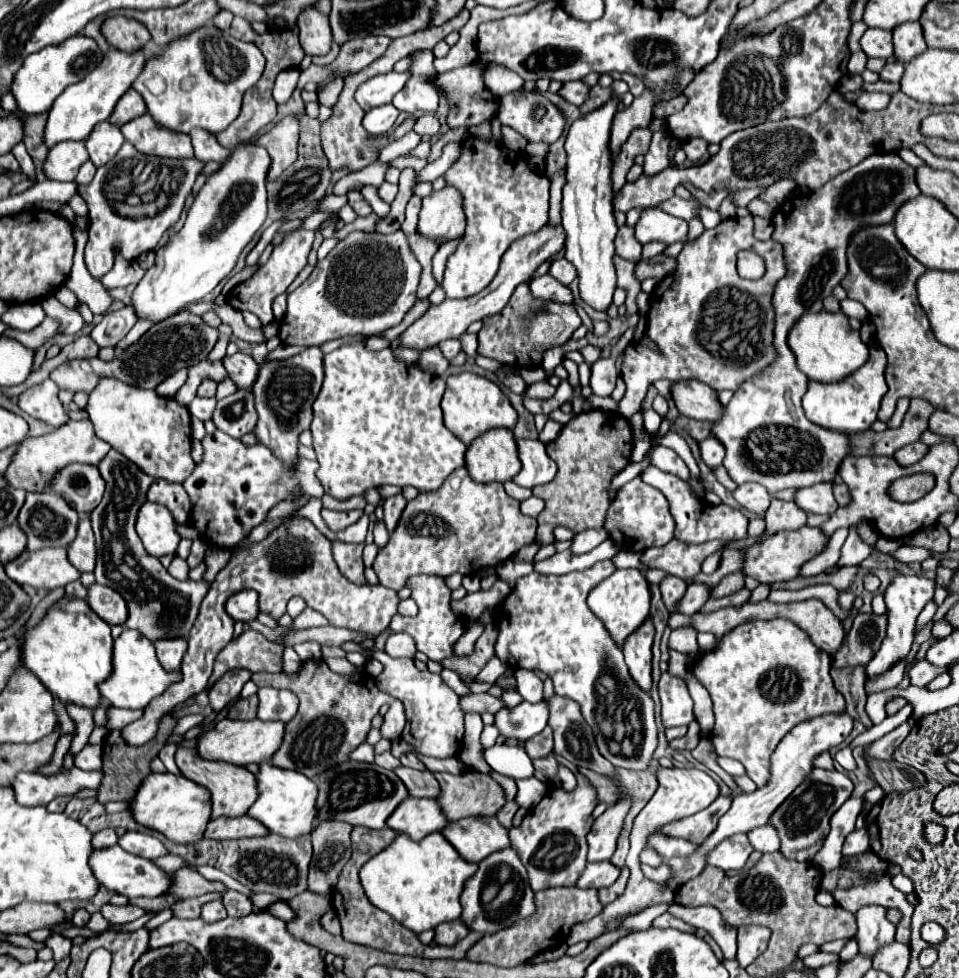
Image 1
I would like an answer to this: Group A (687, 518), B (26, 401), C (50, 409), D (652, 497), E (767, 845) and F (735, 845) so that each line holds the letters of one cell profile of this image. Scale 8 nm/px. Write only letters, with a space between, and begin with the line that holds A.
A
B C
D
E
F

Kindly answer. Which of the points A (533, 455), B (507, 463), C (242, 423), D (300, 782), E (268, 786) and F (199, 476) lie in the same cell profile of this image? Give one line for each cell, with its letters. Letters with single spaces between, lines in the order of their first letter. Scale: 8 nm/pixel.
A
B
C
D E
F

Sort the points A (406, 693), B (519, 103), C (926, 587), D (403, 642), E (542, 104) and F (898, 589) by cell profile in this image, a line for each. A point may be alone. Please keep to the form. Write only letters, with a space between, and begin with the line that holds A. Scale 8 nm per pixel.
A
B E
C F
D

